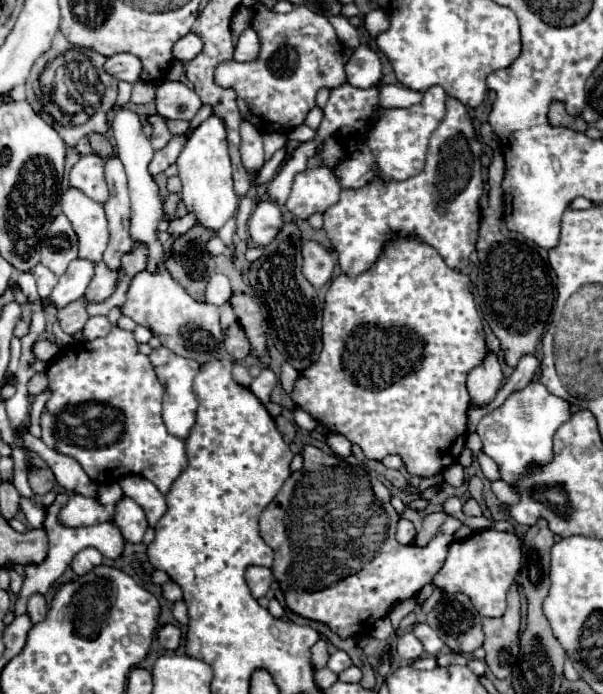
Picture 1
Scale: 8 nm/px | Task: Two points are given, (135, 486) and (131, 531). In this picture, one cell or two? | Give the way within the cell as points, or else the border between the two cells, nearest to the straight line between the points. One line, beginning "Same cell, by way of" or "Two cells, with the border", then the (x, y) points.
Two cells, with the border (123, 496), (130, 497), (130, 499), (133, 499), (142, 507), (149, 526)

